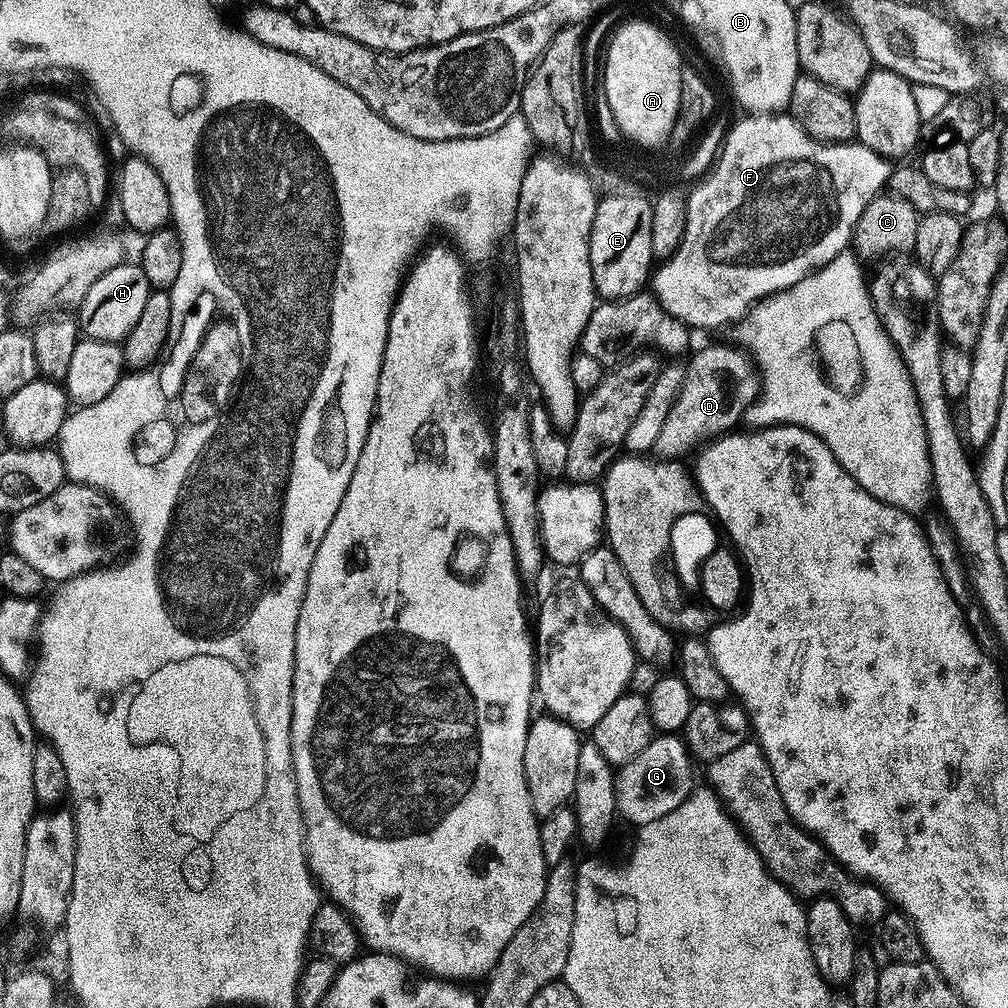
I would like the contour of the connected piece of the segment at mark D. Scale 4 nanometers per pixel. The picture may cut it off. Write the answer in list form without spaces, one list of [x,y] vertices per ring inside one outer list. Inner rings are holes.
[[[708,344],[687,357],[678,398],[670,406],[670,414],[666,414],[666,423],[658,434],[654,449],[657,457],[668,462],[684,458],[680,456],[695,453],[701,446],[731,433],[743,421],[749,405],[760,393],[760,380],[748,353],[729,344]]]

